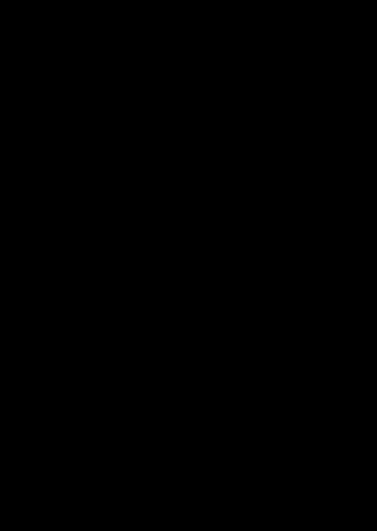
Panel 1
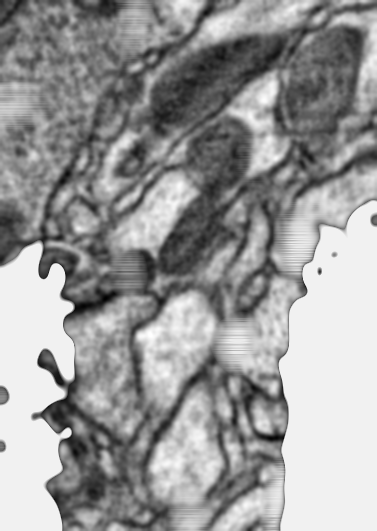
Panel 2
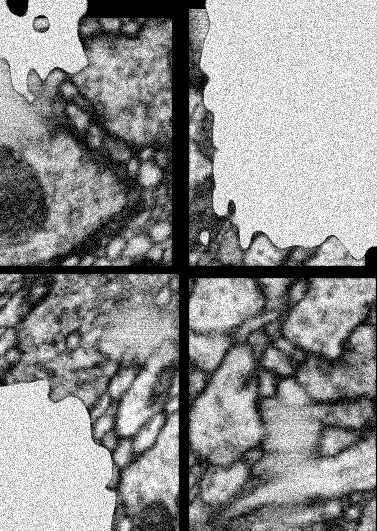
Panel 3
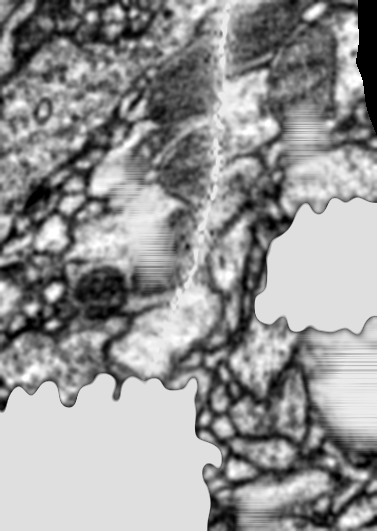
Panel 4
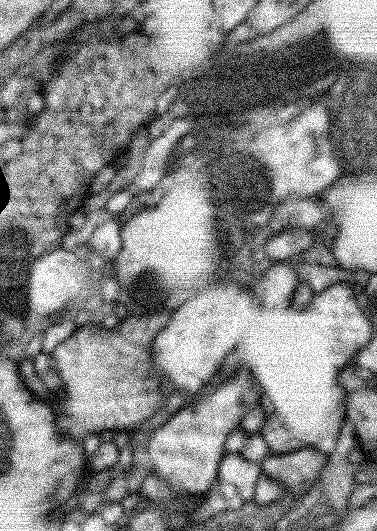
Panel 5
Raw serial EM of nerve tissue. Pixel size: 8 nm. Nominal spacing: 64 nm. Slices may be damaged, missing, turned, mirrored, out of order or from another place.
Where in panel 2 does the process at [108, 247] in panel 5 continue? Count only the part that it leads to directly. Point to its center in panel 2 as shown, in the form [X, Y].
[85, 223]

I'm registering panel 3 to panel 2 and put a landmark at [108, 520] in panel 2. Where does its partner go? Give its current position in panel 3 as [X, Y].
[150, 224]

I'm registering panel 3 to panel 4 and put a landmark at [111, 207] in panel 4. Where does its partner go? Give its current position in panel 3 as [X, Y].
[147, 440]

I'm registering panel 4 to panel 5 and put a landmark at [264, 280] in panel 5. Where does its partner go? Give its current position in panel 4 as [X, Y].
[221, 254]

